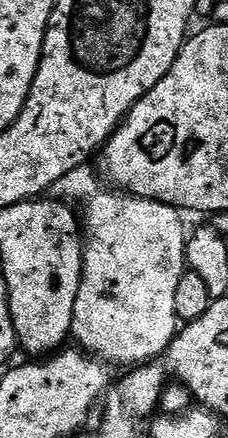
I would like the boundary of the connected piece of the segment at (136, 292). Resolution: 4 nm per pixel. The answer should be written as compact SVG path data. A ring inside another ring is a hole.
M86 163L75 167L75 171L67 171L63 179L55 179L51 190L56 200L72 203L74 206L81 205L80 212L83 217L85 212L86 217L83 221L85 258L79 295L75 299L71 337L84 352L110 366L136 367L160 358L179 332L175 289L179 287L179 279L183 279L187 271L187 228L185 229L185 221L181 218L184 217L182 210L162 201L135 197L132 193L118 191L113 187L105 189L106 182L102 174L98 170L97 174L91 166L92 164Z

